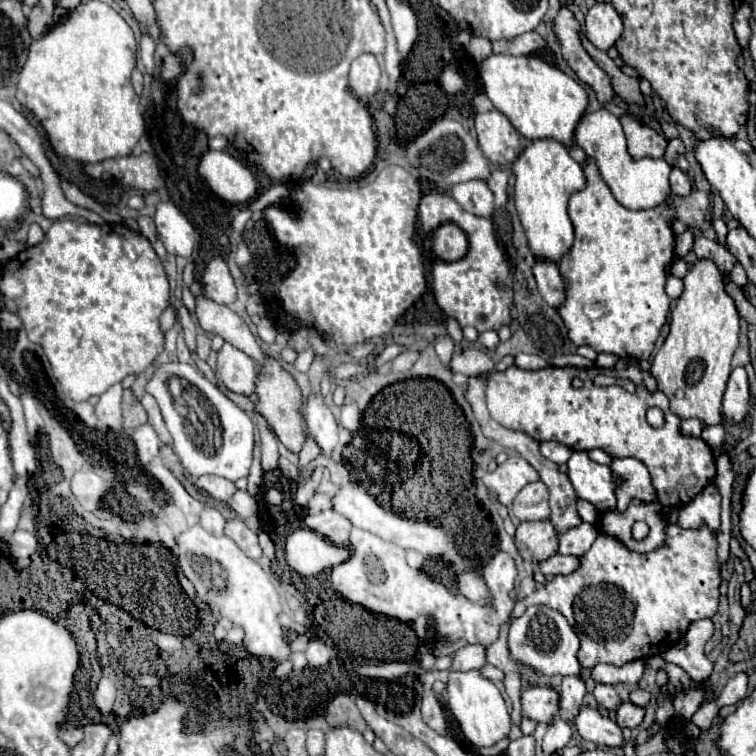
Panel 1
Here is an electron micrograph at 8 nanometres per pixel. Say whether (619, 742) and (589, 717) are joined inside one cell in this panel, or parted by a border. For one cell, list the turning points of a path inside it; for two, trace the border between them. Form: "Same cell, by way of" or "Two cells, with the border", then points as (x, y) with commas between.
Same cell, by way of (609, 739)

